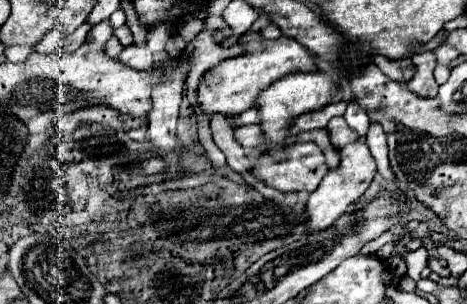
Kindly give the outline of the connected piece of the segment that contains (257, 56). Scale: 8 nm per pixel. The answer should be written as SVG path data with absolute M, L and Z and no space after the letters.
M260 16L246 34L246 46L244 52L236 58L228 58L214 68L210 68L200 84L198 84L198 106L204 114L220 112L224 116L240 114L248 108L252 108L258 100L258 94L274 84L274 80L292 74L292 72L320 72L316 64L316 56L312 56L300 42L294 42L294 38L280 36L276 40L256 40L256 35L264 27L271 24L266 16Z

